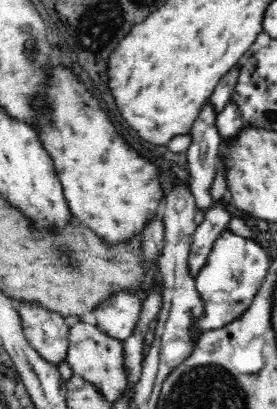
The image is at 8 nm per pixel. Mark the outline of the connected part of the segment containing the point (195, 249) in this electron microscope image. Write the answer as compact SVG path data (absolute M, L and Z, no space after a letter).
M225 196L208 208L205 219L198 225L193 234L193 243L188 255L189 271L193 279L197 277L199 269L207 263L207 257L211 253L215 240L221 235L222 231L228 229L232 217L230 211L227 211L225 204L223 204L227 201L228 196Z

